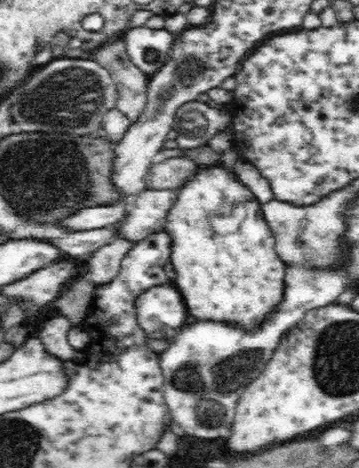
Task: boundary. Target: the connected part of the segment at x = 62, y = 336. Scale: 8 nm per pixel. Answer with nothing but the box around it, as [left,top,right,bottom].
[38,317,75,359]

